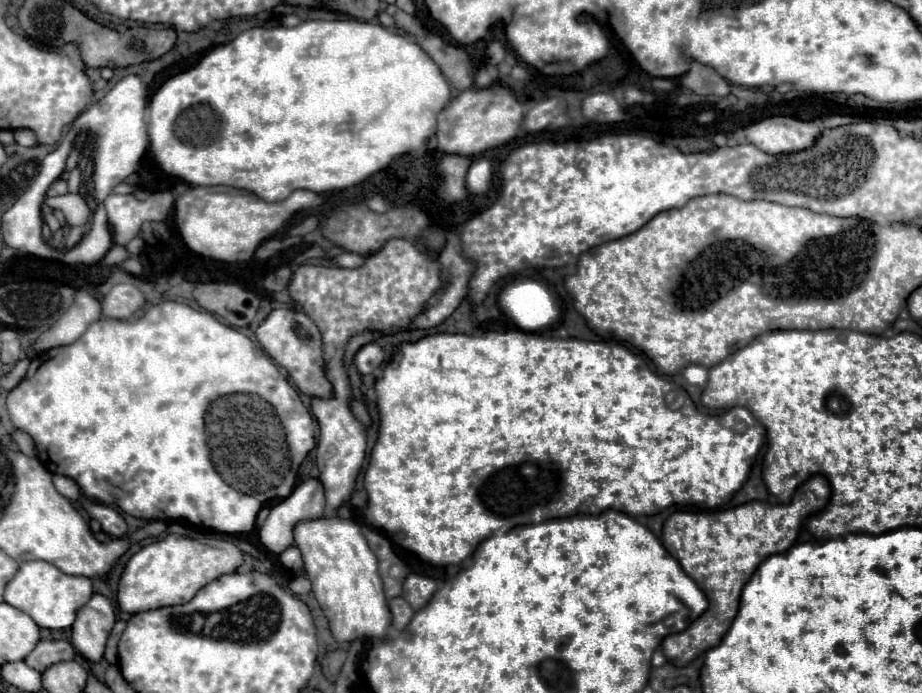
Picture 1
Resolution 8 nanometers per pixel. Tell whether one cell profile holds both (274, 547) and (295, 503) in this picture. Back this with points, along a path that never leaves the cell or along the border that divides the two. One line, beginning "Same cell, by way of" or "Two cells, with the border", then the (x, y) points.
Same cell, by way of (275, 516)

